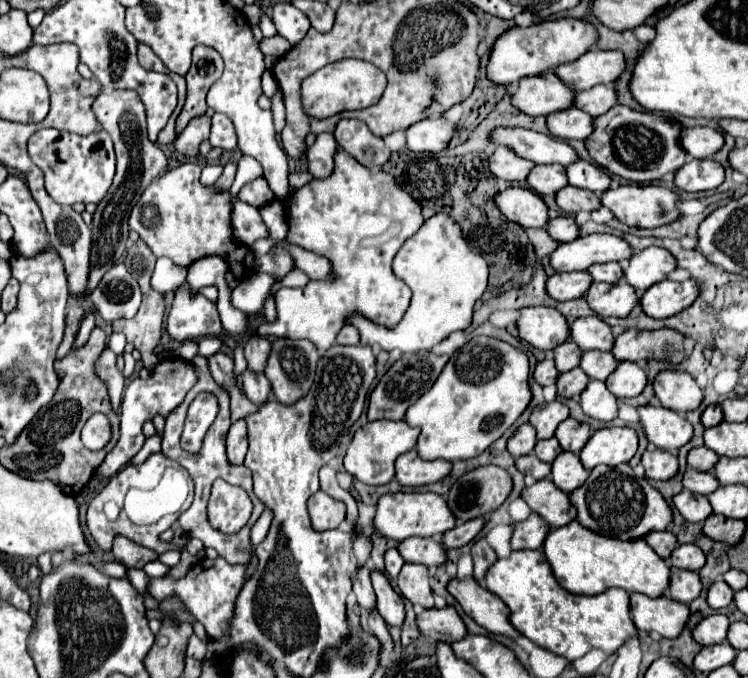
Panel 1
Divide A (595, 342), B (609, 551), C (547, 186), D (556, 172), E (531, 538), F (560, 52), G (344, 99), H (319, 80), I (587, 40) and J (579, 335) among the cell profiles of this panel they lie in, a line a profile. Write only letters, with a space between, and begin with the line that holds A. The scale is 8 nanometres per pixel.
A J
B
C D
E
F I
G H

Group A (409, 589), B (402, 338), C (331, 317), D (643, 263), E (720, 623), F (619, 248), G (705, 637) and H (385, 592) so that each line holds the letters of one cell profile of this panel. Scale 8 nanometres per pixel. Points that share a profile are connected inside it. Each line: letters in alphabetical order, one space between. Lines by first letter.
A
B
C
D
E G
F
H

